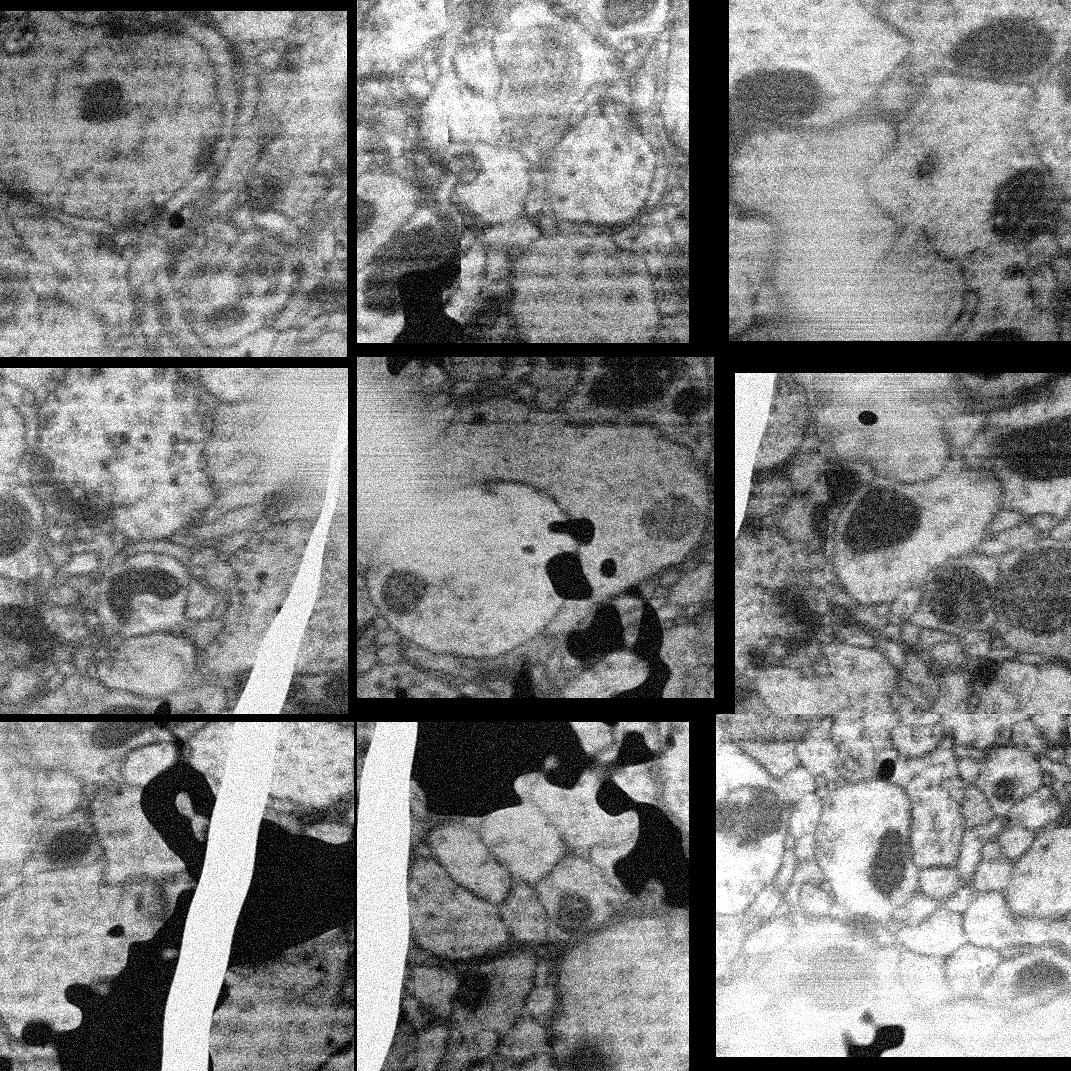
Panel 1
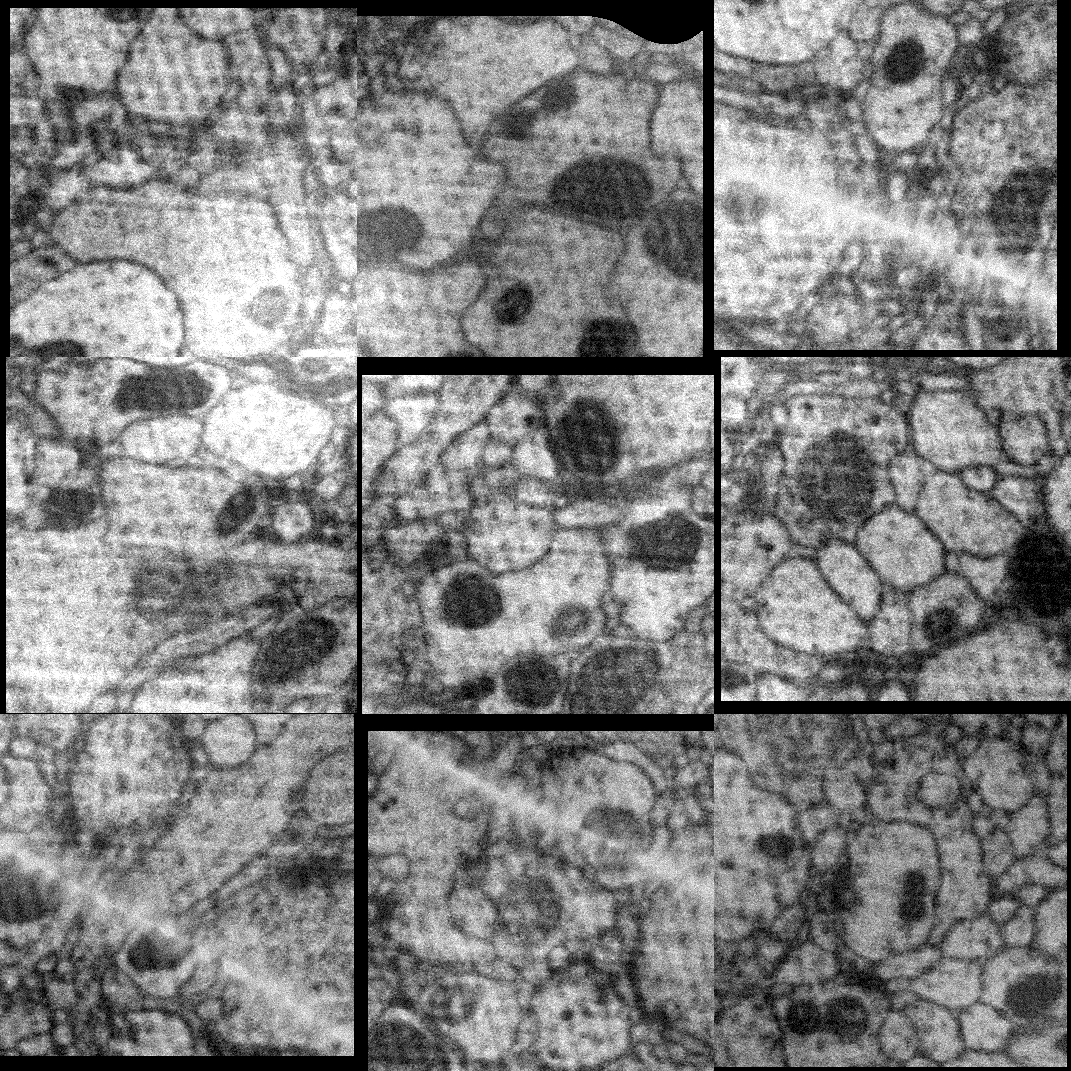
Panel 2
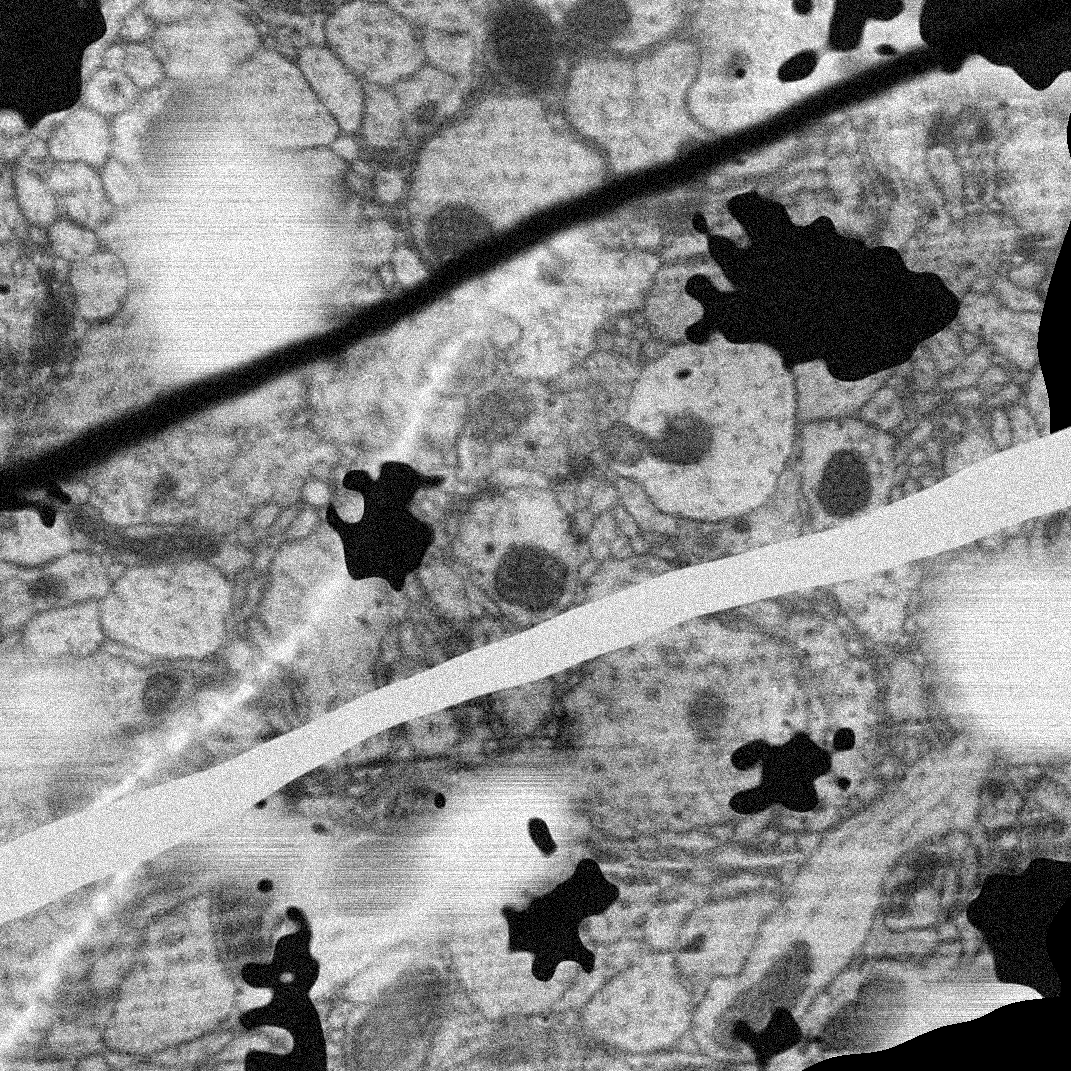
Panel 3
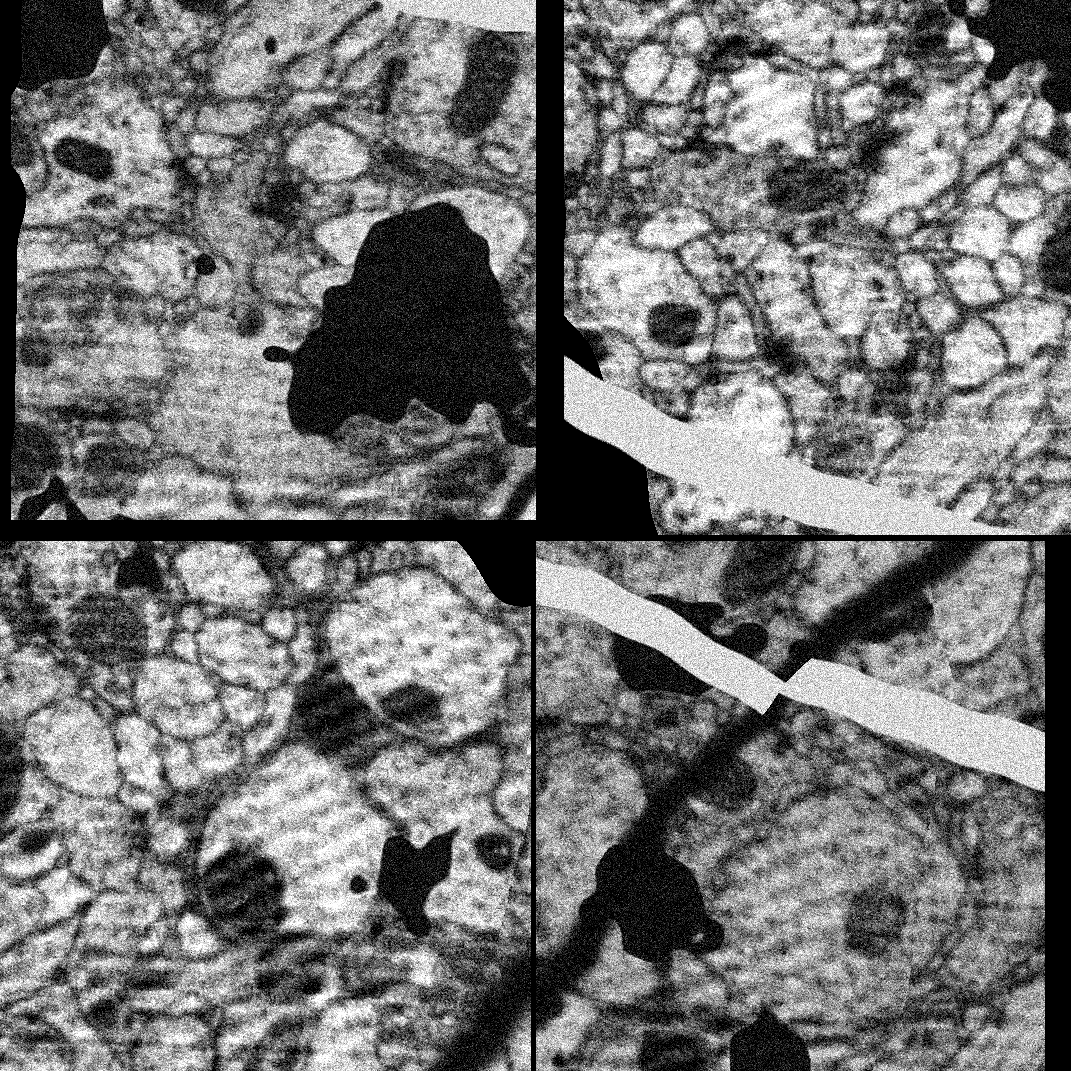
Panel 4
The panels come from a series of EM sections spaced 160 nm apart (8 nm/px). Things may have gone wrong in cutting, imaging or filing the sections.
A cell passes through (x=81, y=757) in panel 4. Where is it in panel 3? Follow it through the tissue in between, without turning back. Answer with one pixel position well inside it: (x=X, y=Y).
(x=271, y=97)

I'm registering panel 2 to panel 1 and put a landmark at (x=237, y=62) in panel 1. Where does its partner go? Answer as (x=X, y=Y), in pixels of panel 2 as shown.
(x=867, y=164)

